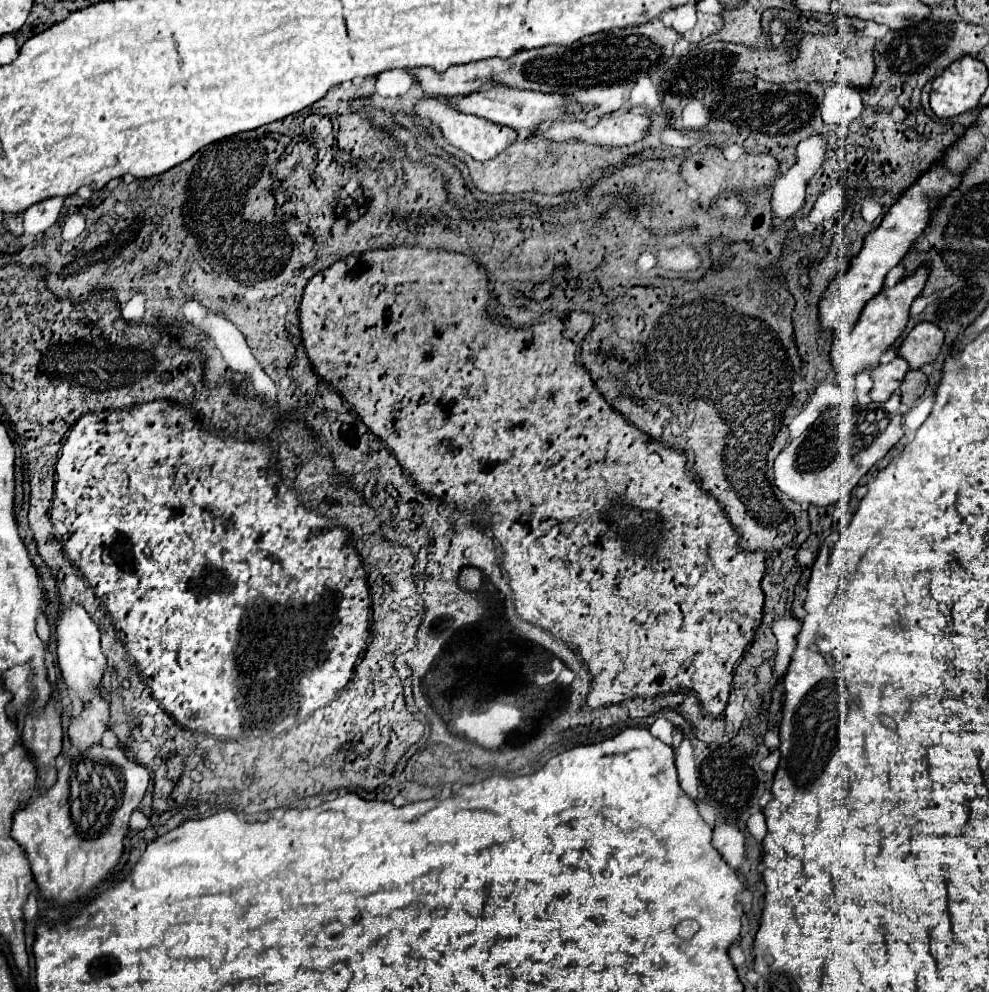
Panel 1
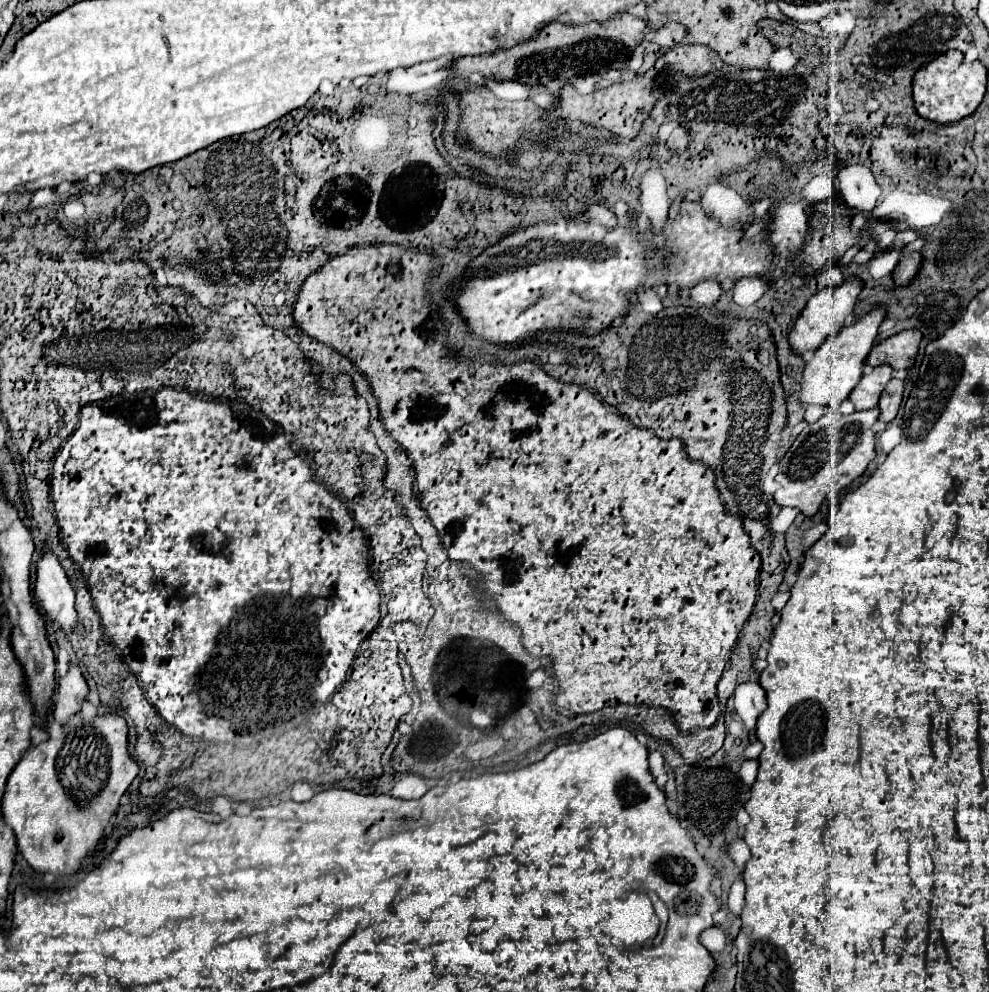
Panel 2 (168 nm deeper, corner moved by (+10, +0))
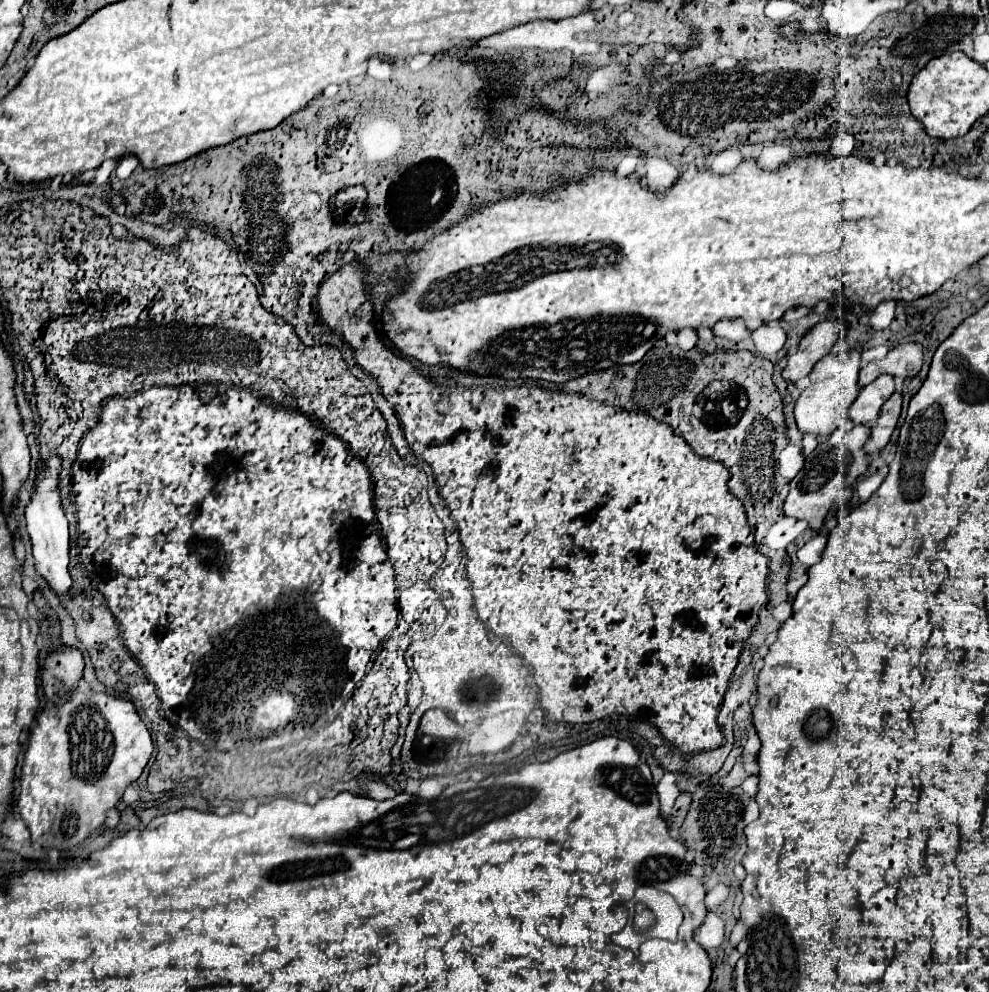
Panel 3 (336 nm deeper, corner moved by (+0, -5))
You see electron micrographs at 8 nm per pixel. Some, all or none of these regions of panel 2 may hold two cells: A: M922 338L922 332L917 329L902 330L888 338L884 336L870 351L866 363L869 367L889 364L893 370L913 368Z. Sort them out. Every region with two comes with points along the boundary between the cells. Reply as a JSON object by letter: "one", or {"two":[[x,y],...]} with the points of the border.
{"A":"one"}

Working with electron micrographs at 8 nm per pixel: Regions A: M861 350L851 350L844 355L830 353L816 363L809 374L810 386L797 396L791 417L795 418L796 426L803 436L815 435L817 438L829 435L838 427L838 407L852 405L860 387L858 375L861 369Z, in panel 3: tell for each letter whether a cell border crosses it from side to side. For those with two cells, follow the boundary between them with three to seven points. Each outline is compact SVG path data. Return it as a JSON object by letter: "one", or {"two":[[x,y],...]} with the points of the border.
{"A":"one"}

